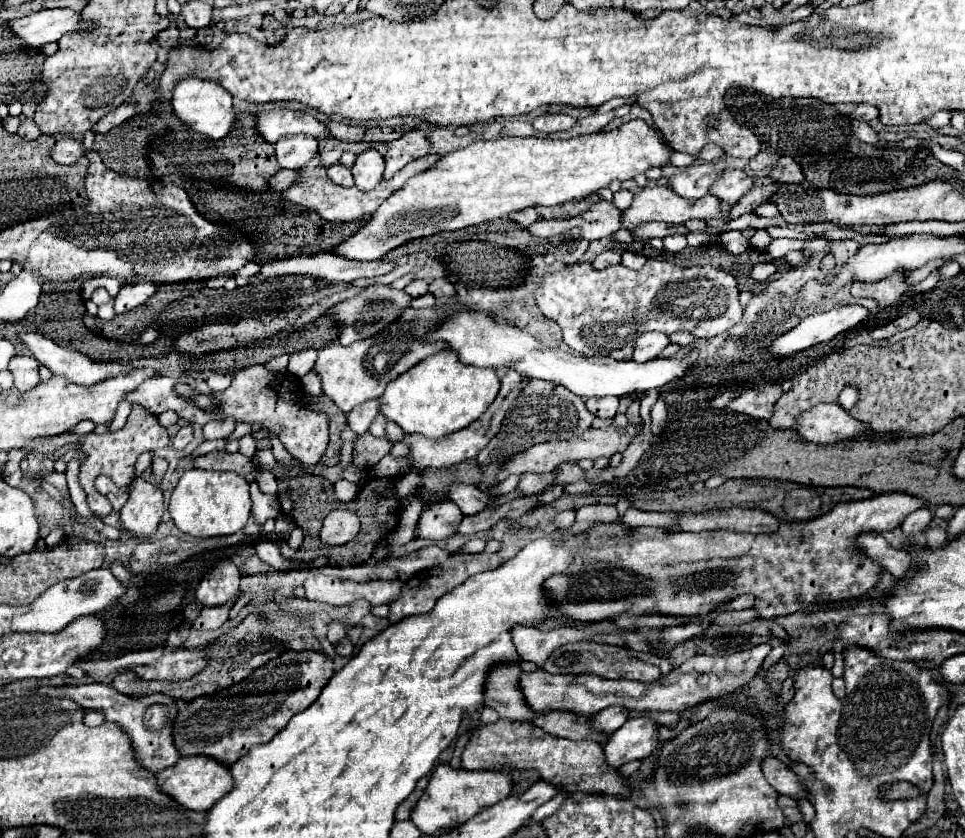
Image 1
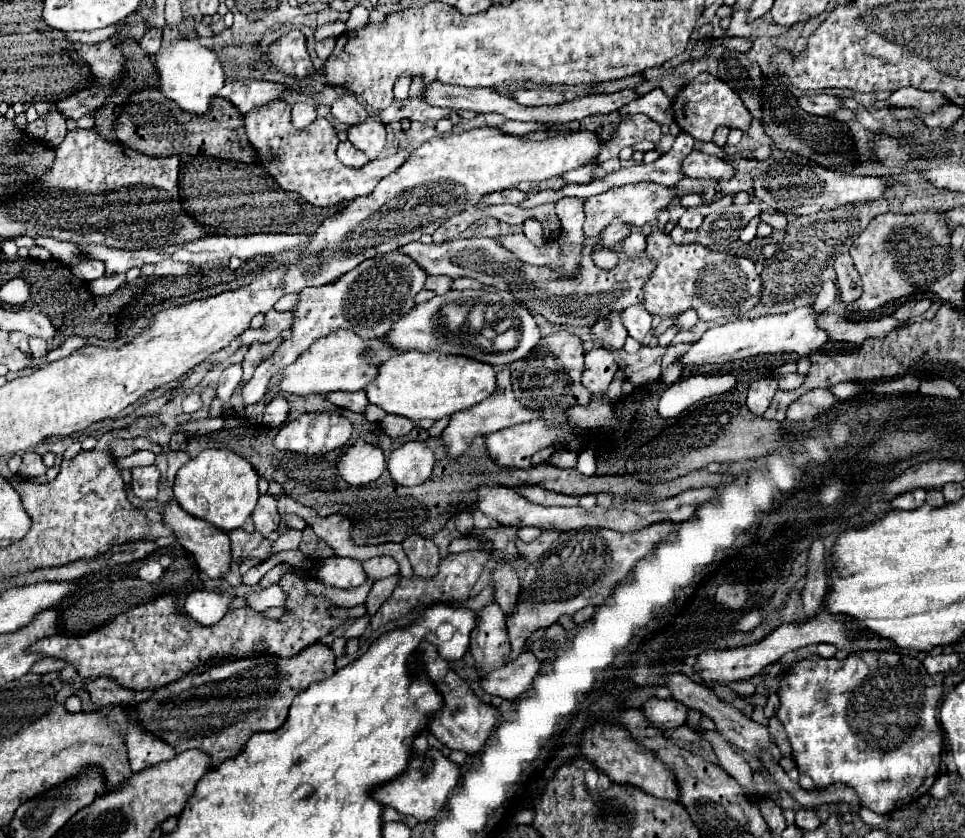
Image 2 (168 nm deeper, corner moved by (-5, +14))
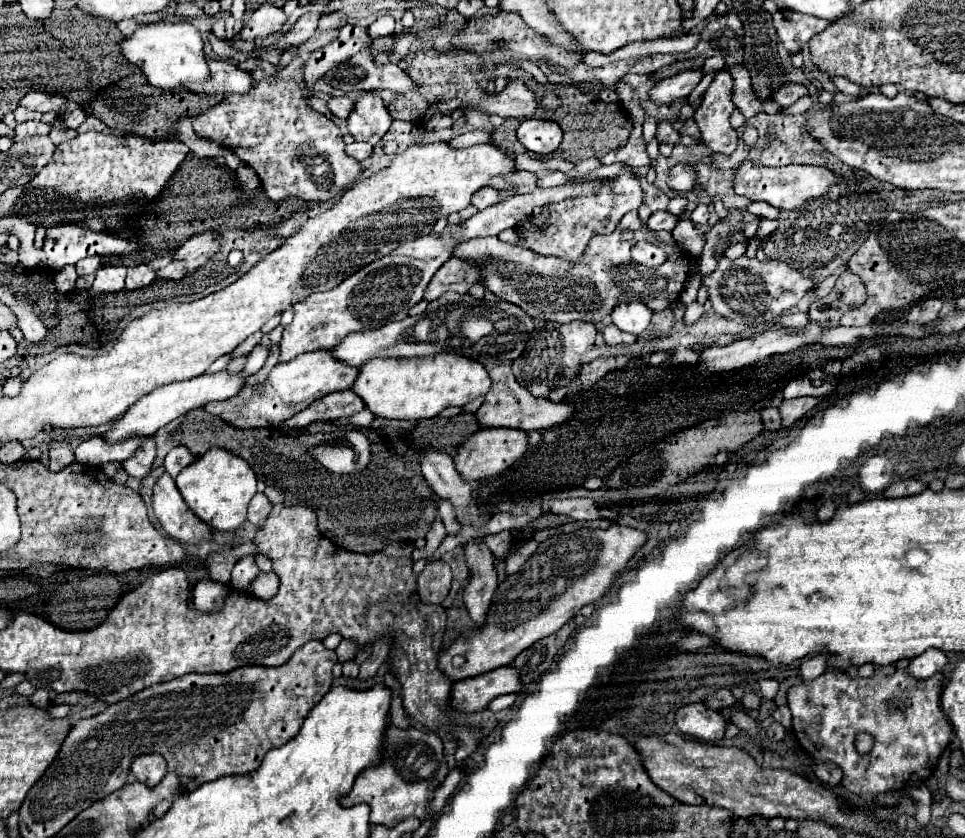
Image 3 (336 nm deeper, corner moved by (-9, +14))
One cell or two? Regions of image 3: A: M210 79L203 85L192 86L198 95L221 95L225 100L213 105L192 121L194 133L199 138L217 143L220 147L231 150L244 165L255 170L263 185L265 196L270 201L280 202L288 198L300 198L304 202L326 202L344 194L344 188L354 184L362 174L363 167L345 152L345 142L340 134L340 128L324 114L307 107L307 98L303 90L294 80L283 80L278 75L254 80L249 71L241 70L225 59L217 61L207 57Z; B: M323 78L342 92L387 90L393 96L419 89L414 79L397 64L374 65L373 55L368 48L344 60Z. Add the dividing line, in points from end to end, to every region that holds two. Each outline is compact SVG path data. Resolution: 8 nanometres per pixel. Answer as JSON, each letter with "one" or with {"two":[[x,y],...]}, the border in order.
{"A":{"two":[[255,80],[250,90],[244,94],[234,93],[225,97]]},"B":"one"}

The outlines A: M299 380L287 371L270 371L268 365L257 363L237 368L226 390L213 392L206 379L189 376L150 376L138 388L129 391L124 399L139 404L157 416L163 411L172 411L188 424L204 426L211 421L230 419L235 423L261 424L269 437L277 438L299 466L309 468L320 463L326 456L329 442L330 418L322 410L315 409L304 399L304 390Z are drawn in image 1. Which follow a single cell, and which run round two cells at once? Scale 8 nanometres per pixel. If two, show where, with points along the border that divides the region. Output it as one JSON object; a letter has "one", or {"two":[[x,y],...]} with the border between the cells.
{"A":"one"}

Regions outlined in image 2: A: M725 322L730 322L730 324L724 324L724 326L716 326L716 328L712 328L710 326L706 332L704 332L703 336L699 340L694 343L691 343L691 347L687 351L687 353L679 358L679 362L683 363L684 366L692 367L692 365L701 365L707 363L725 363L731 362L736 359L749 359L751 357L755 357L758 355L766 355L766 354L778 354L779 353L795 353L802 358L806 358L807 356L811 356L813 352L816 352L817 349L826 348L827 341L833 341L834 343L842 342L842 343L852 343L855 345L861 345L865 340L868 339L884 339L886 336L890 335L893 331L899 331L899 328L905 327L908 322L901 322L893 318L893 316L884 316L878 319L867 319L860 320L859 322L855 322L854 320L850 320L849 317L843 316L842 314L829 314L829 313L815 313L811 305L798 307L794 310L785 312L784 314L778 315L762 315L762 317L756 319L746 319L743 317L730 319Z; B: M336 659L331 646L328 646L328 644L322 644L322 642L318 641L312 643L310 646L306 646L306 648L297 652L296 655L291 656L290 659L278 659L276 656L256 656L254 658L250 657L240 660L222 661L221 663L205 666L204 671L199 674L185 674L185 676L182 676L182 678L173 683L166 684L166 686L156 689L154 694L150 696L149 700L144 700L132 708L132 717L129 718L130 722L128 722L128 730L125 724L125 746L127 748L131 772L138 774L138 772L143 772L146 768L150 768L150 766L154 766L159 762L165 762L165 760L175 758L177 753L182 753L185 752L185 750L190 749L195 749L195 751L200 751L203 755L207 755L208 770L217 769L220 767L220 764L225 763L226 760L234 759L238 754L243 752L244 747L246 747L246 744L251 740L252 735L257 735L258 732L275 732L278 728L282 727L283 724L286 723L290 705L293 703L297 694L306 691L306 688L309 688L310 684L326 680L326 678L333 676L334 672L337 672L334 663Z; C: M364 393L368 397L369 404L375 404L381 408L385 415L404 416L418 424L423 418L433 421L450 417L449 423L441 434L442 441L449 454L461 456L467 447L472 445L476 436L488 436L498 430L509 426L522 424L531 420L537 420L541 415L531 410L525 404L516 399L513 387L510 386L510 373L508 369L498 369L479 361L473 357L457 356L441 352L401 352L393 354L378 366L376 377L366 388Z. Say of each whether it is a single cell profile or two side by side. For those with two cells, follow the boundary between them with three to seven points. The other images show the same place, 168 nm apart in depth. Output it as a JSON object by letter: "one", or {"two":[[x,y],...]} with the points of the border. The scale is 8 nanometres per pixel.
{"A":{"two":[[819,314],[814,323],[826,335],[827,340]]},"B":{"two":[[131,717],[141,730],[168,743],[177,752]]},"C":{"two":[[497,370],[494,376],[496,386],[491,394],[469,407],[456,411],[450,417]]}}

